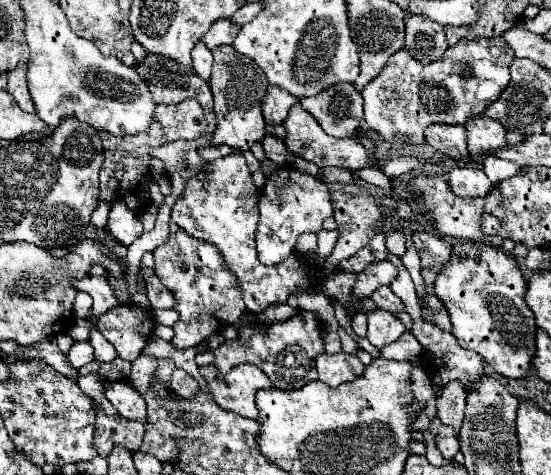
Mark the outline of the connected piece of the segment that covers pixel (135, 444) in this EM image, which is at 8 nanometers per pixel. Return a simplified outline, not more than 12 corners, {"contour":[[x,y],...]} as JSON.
{"contour":[[97,408],[95,444],[107,456],[117,444],[141,448],[145,426],[109,418]]}

